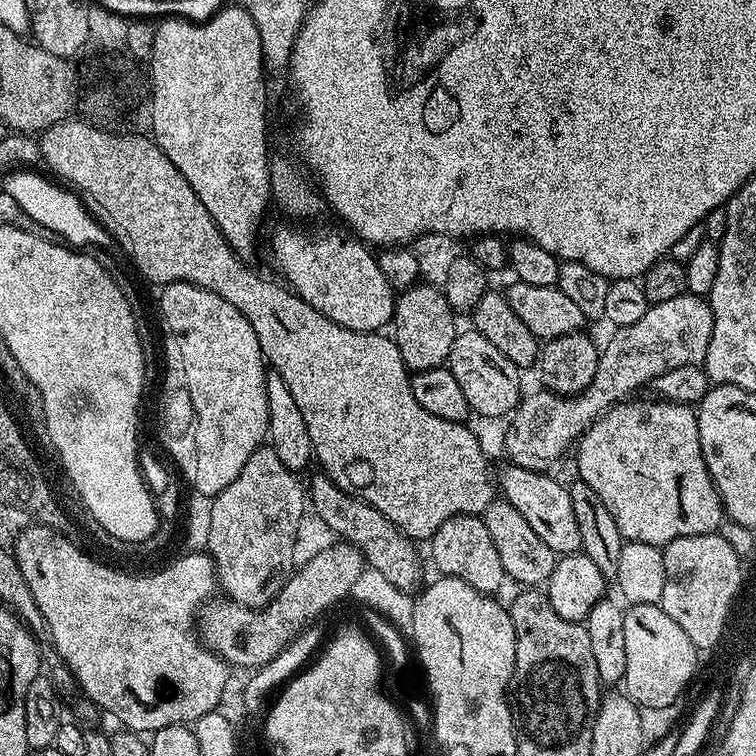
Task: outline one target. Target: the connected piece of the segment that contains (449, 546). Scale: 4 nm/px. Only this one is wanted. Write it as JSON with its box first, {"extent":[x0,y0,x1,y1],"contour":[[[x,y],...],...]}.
{"extent":[430,516,506,594],"contour":[[[455,516],[442,522],[442,526],[438,526],[432,536],[430,547],[437,573],[462,578],[462,582],[474,586],[474,590],[489,594],[499,593],[499,588],[506,584],[502,561],[498,559],[498,549],[490,539],[490,533],[486,531],[480,516]]]}

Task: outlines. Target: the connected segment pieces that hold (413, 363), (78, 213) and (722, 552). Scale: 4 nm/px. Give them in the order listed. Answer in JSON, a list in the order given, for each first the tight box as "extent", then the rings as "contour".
[{"extent":[391,282,458,374],"contour":[[[418,282],[412,288],[408,288],[405,292],[396,296],[396,308],[392,312],[391,327],[396,328],[394,331],[394,339],[398,350],[402,354],[402,362],[408,367],[409,373],[415,374],[422,370],[430,370],[431,368],[442,368],[448,363],[448,355],[450,354],[450,346],[454,346],[454,338],[458,331],[457,313],[453,312],[450,302],[445,298],[443,291],[439,287],[431,288],[425,282]]]},{"extent":[2,170,123,258],"contour":[[[14,170],[7,173],[3,177],[5,180],[2,190],[10,194],[32,220],[41,222],[46,229],[54,230],[57,237],[64,239],[69,245],[76,248],[91,248],[90,246],[95,245],[98,248],[109,248],[108,252],[114,258],[123,255],[120,244],[97,222],[77,193],[49,177],[46,179],[34,173],[32,170]]]},{"extent":[659,532,742,649],"contour":[[[707,532],[701,536],[674,538],[674,542],[663,545],[666,562],[666,587],[662,589],[659,606],[686,630],[686,638],[694,642],[696,649],[712,644],[720,633],[724,612],[734,591],[742,585],[736,576],[742,571],[742,558],[726,542],[723,534]]]}]

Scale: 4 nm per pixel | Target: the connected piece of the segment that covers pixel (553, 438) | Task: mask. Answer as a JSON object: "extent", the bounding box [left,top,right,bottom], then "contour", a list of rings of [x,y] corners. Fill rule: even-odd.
{"extent":[504,294,713,471],"contour":[[[685,294],[670,298],[670,302],[651,305],[634,326],[611,333],[608,345],[600,348],[594,378],[581,392],[559,396],[556,392],[539,390],[521,399],[504,436],[507,459],[526,470],[545,471],[549,467],[547,464],[554,463],[568,447],[569,451],[598,417],[639,393],[636,391],[643,384],[644,387],[651,385],[658,374],[666,374],[666,370],[674,370],[674,366],[700,364],[710,346],[713,330],[712,307],[705,297]]]}

